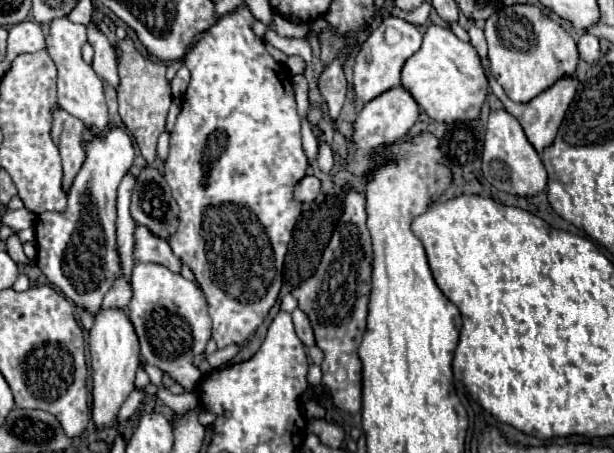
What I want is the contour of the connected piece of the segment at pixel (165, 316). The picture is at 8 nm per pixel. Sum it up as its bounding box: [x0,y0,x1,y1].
[127,262,211,392]

